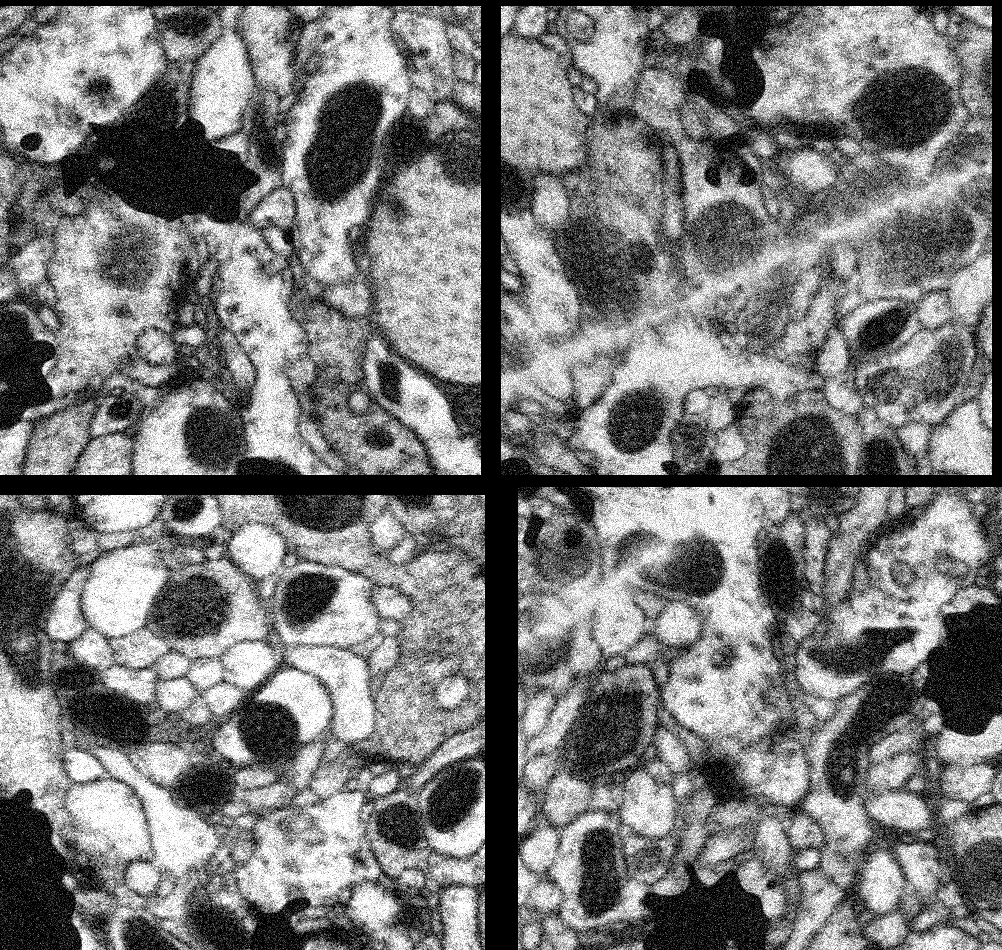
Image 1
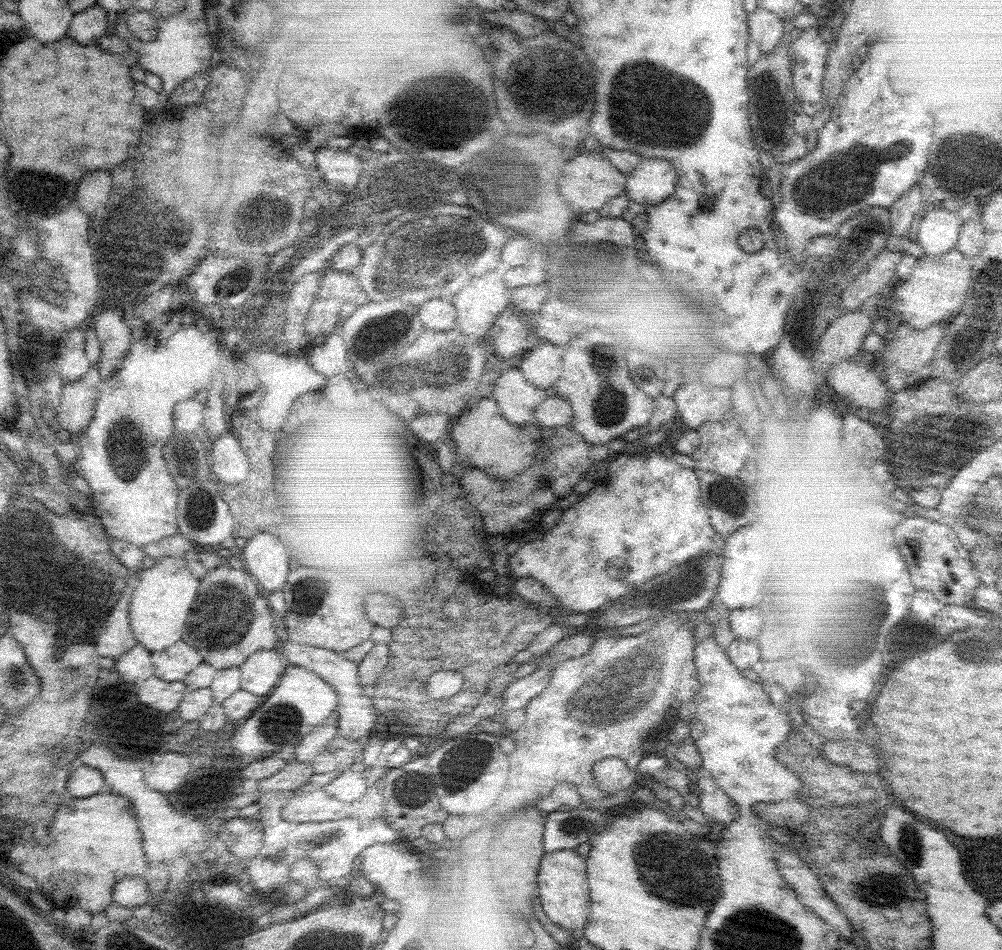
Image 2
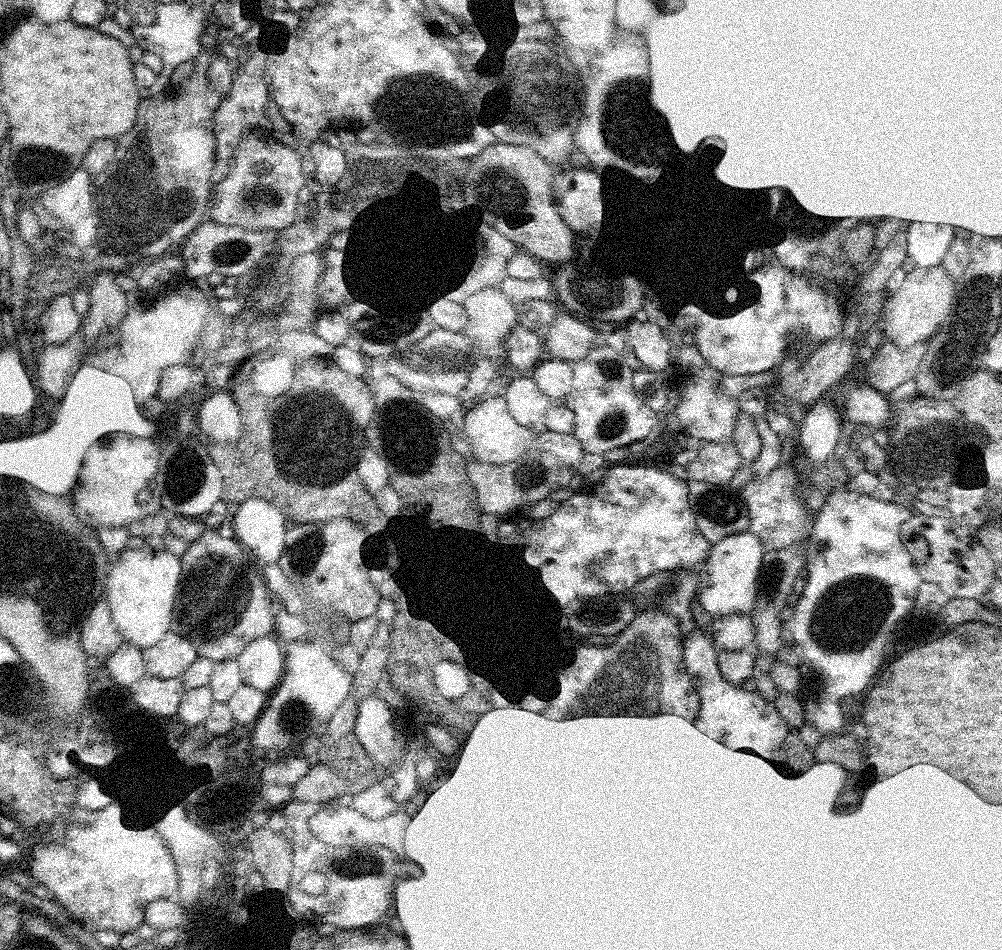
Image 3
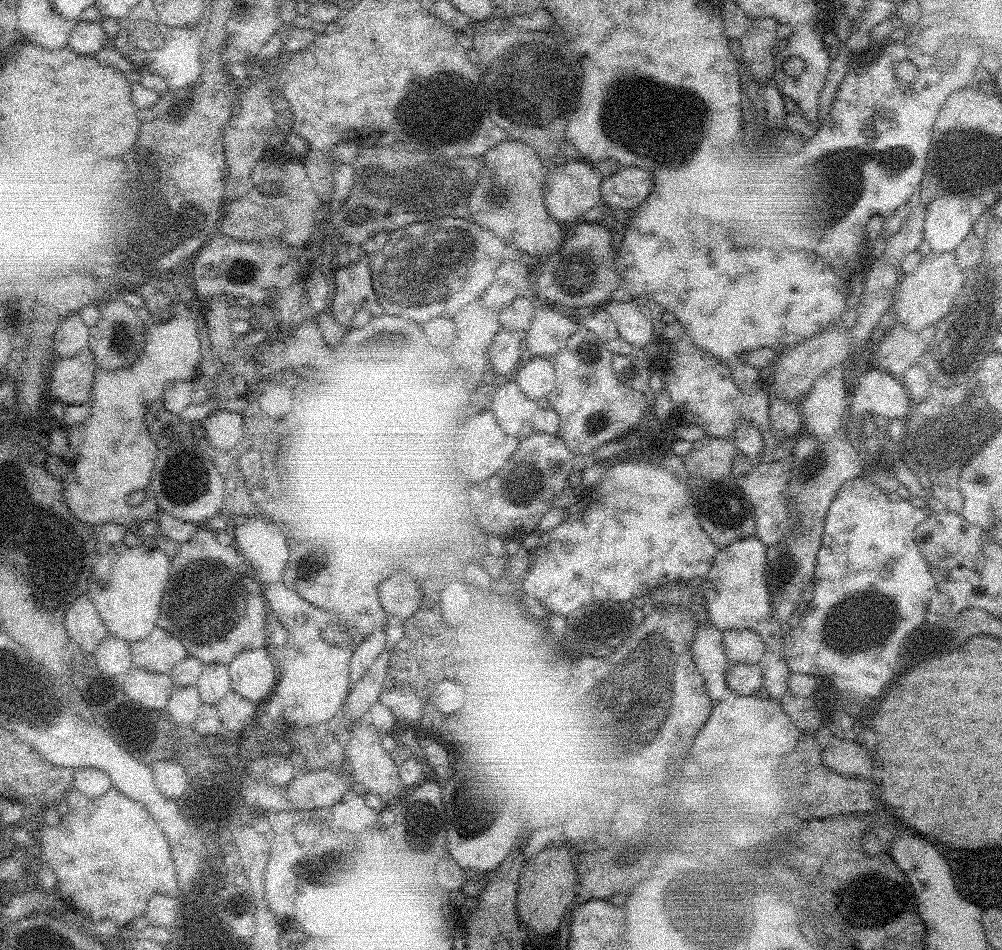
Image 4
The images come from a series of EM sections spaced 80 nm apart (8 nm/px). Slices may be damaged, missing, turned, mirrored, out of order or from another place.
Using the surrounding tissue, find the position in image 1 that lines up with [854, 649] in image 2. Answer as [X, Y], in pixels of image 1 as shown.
[349, 163]

